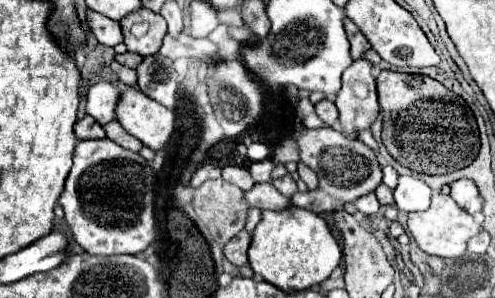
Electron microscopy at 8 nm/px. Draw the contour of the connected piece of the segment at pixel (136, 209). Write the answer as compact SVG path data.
M108 138L102 140L80 140L74 148L74 166L66 178L66 188L58 200L64 208L66 222L74 240L98 256L112 254L140 254L156 240L156 218L154 218L154 170L150 164L132 150L114 144Z

